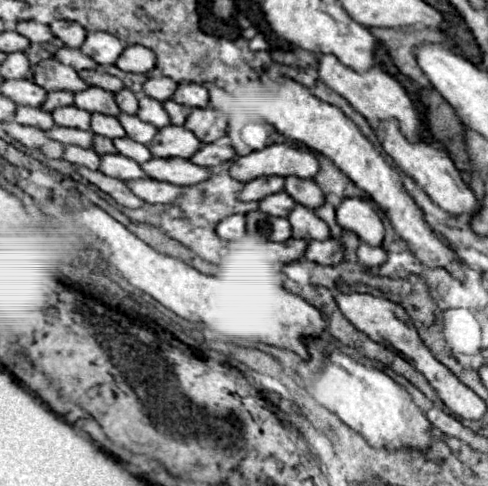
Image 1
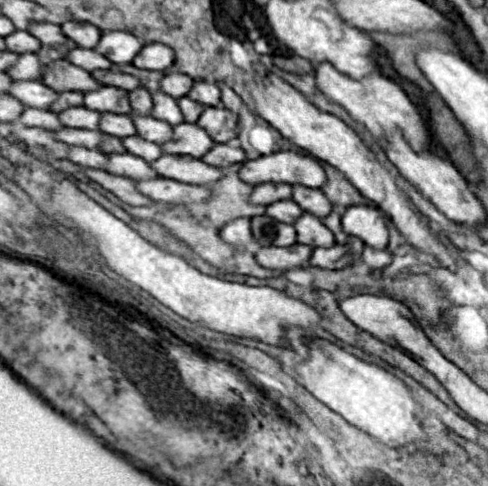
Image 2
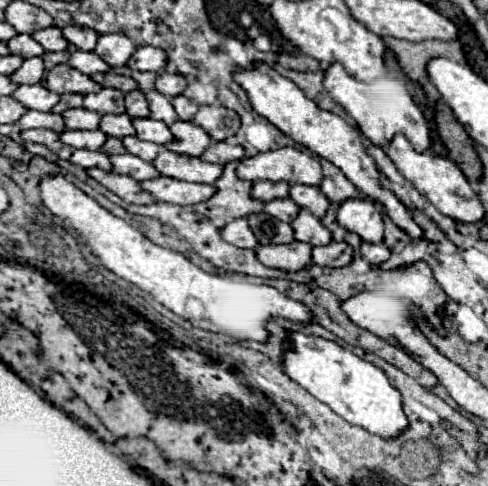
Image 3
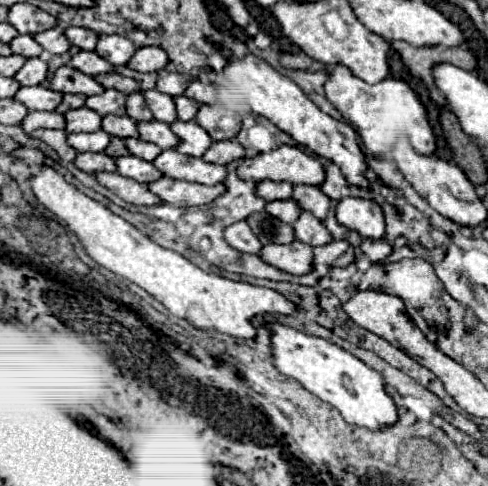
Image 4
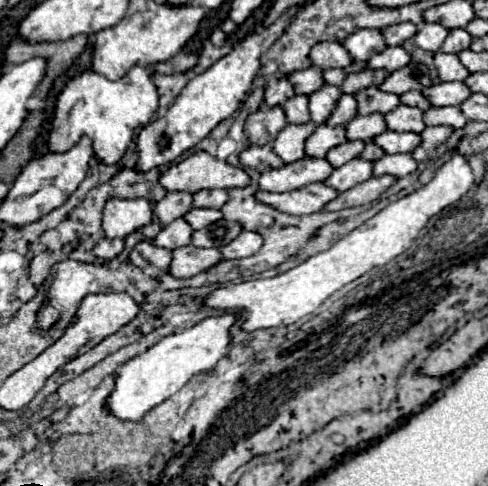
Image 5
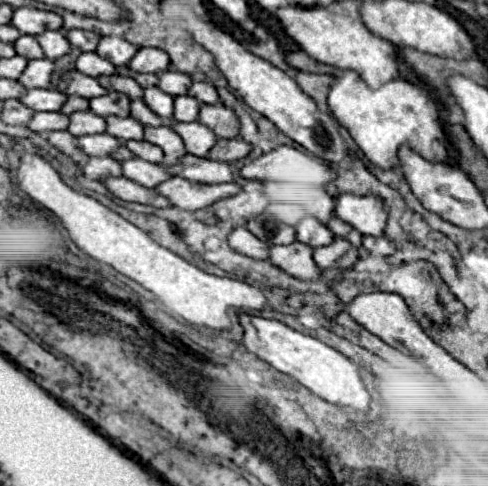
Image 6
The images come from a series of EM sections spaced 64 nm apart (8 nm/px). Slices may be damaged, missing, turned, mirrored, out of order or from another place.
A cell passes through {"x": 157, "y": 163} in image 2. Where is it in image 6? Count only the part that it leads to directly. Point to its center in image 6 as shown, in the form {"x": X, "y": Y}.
{"x": 205, "y": 171}

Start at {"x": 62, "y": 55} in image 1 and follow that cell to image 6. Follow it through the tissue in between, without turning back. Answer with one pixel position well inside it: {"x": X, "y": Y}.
{"x": 89, "y": 64}

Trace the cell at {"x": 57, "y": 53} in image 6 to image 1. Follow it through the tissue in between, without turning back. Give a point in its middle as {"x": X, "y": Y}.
{"x": 36, "y": 32}

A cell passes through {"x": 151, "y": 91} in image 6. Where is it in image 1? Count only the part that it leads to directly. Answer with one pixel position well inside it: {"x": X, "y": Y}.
{"x": 149, "y": 111}

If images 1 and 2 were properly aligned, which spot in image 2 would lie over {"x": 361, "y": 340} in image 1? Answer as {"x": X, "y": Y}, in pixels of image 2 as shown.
{"x": 365, "y": 340}

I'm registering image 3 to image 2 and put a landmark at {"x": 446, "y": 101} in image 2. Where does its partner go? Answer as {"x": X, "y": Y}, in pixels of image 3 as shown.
{"x": 448, "y": 102}

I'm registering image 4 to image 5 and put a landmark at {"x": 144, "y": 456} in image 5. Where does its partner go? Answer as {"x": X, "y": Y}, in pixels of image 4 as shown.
{"x": 348, "y": 458}

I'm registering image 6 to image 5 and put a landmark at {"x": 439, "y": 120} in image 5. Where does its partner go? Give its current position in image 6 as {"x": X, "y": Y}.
{"x": 52, "y": 124}

